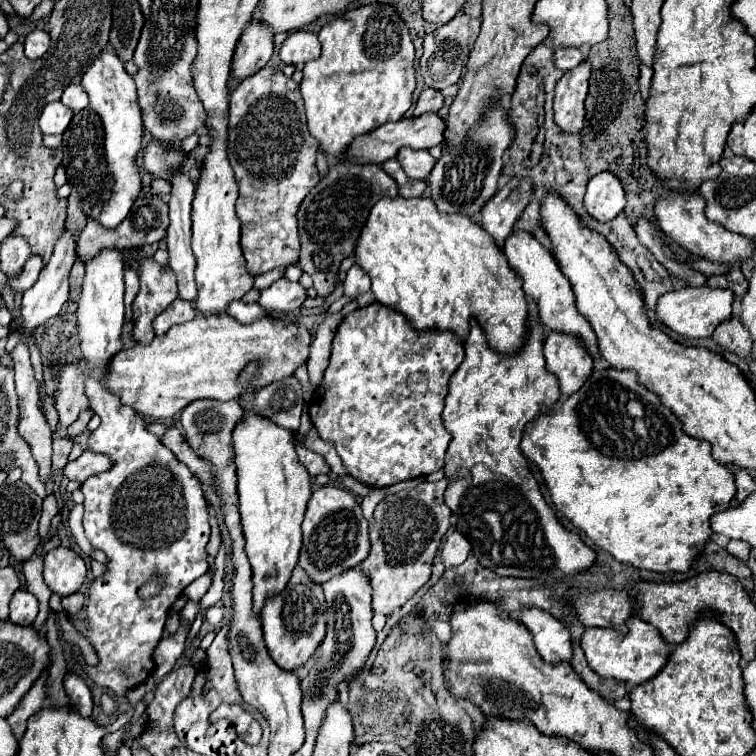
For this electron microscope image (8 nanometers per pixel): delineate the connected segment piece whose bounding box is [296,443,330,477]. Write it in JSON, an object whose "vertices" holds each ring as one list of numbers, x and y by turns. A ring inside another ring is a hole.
{"vertices":[[302,443,302,445,296,445,296,453,298,453,300,463,308,469,308,473,310,473,312,477,330,471,328,465,326,465,326,461,324,461,324,457,322,457,322,455,316,455,314,451,310,451,304,443]]}

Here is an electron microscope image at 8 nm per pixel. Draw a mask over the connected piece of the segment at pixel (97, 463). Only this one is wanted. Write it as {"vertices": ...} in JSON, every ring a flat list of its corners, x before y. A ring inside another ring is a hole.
{"vertices":[[84,451,76,461,70,461,66,467,64,467,64,477,72,479,72,481,78,481,78,483,84,483,88,477,96,475,96,473,102,473,110,469,110,459,100,455,100,453,94,453,94,451]]}

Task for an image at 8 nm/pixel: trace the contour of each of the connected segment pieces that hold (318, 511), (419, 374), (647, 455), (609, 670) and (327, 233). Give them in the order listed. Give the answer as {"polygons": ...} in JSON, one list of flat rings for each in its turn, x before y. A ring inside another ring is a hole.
{"polygons":[[[334,483,316,487,304,513,302,551,298,565,312,577,314,583,324,583,332,575,360,565,366,559,368,549,368,521,364,519,356,497]],[[372,303,350,313,332,341,330,365,322,385,314,391,310,419,322,439,334,443,348,475,368,487,388,487,414,477,428,477,444,467,450,435,442,421,448,379,464,361,464,343,452,331,418,331,406,315]],[[608,367,608,369,594,369,592,375,586,379,586,383,584,383,584,387,580,391,576,391,574,395,568,395,566,399,562,399,554,407,542,407,540,415,526,425,520,447,522,447,522,453,526,455,526,459,534,461,540,467,540,473,542,473,548,489,550,489,550,495,552,495,552,501,554,501,556,509,566,519,570,519,574,523,574,527,578,527,580,531,584,531,598,547,606,549,620,563,630,563,634,567,642,567,642,569,658,571,658,573,666,573,666,571,688,571,688,567,692,565,692,561,702,551,702,547,708,541,708,537,712,535,710,521,708,521,710,515,716,513,716,511,726,509,730,505,734,493,736,493,732,471,726,465,720,465,720,463,716,463,716,459,712,459,712,447,710,447,710,443,686,435,682,431,680,419,668,407,662,405,662,401,660,401,660,397,656,393,648,391,644,385,638,383,634,371,618,371,618,369,612,369,612,367],[628,391,638,391,638,399,644,403,646,415,642,419,638,419,638,421,636,419,630,419,626,415]],[[638,617,626,619,628,633,614,631,608,627,592,627,586,629,580,641,580,647,584,649,584,655,588,659,590,669,594,669,600,677,614,677,618,681,628,681,632,685,640,685,654,677,666,663,670,647,660,637,660,633,646,621]],[[336,163,330,167,328,175,320,179,320,183,304,197,298,207,298,233,300,233,300,259,298,267,306,271,314,279,314,287,318,295,328,297,334,291,334,279,344,257,350,257,358,239,362,225,372,209,372,205,380,197,396,197,398,187,396,181,382,171,380,165,366,163]]]}

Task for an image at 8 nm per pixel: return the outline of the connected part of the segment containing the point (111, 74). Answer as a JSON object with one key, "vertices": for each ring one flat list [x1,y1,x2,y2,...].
{"vertices":[[104,47,104,51,100,51,100,55,96,55,96,59,88,65,86,73,82,75,82,87,90,97,90,107,102,117,104,123,104,153,106,153,106,161,112,167,112,175,114,175,114,189,112,189,112,199,106,201,102,205,102,213,98,217,98,221,104,227,116,227,130,211,134,199,138,197,142,183,140,183,140,169,138,169,138,153,142,149,142,117,140,117,140,109,138,109,138,101,136,101,136,85,134,79,124,71,124,63,118,59,118,55,110,49]]}

